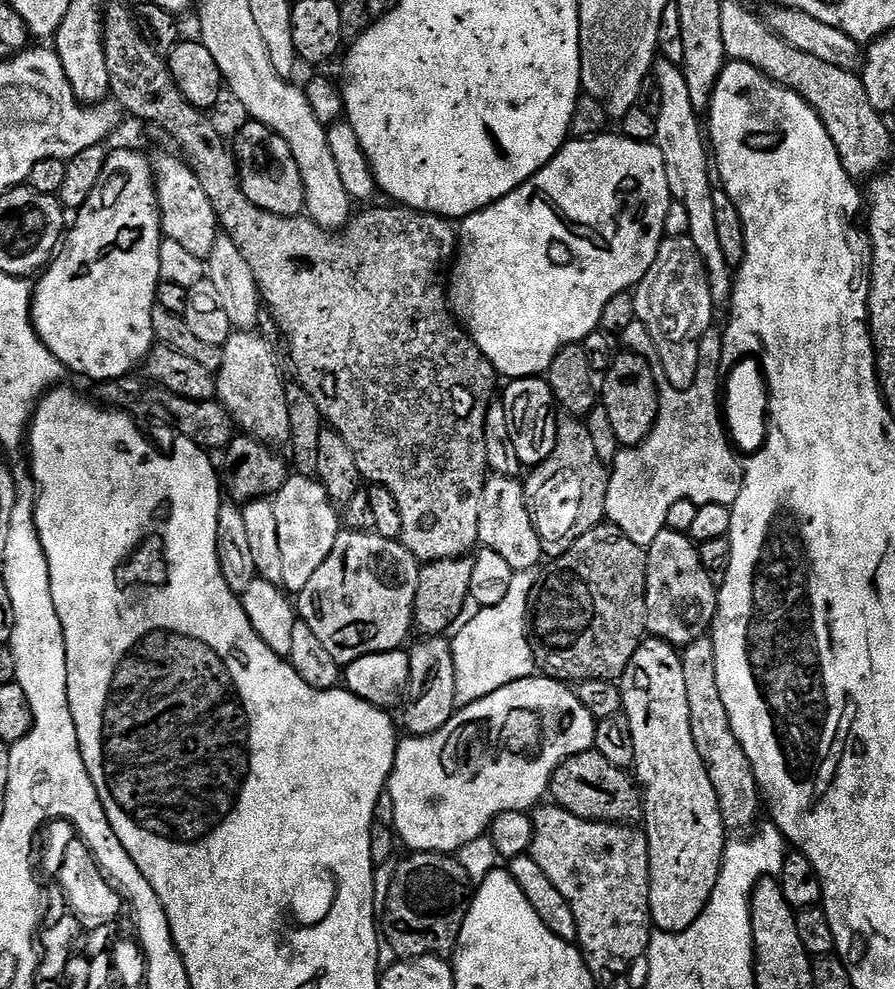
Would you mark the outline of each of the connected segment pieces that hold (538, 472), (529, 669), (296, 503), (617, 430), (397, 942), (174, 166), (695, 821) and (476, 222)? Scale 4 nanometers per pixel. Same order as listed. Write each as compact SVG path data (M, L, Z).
M561 415L556 422L556 445L550 458L535 465L529 471L532 473L528 480L523 481L526 506L530 510L534 530L538 530L545 557L566 554L578 538L605 519L609 471L609 465L598 458L598 450L594 450L587 423L575 416Z
M518 572L510 582L510 591L498 606L481 608L472 622L459 630L450 640L454 658L454 694L457 705L473 704L494 690L502 690L515 680L521 680L537 671L529 640L526 610L531 590L537 577L532 572Z
M289 475L288 481L275 492L272 505L274 518L278 520L278 547L282 553L282 587L289 594L299 594L306 590L306 582L310 582L310 577L318 570L318 566L326 562L330 550L334 550L334 542L342 530L342 520L320 481L311 476Z
M631 350L613 355L611 368L602 376L602 407L610 414L610 426L620 446L635 446L652 432L660 409L660 391L656 388L650 362Z
M412 852L400 865L395 865L392 873L390 890L382 906L382 935L389 940L397 957L409 960L417 960L419 956L443 957L455 949L473 891L471 878L466 874L466 870L462 870L455 855L442 852Z
M179 155L155 157L154 179L156 182L156 205L160 208L160 231L167 239L176 240L190 254L206 258L214 250L218 235L218 221L202 182Z
M645 639L630 658L630 664L618 683L624 703L622 712L630 722L630 734L634 734L634 779L642 789L642 831L648 839L648 885L652 922L657 929L681 932L700 917L718 882L726 843L726 829L718 794L714 790L714 782L710 782L702 754L698 754L698 746L694 746L680 652L665 640Z
M603 132L597 136L567 141L546 167L536 172L509 196L503 196L501 200L496 200L490 206L459 221L456 255L450 268L450 279L446 284L448 307L451 308L452 315L462 325L464 331L478 346L478 350L482 350L482 354L491 362L497 373L501 377L508 376L509 381L536 378L547 373L550 362L554 360L558 350L566 347L567 344L581 343L589 334L597 331L606 302L610 302L614 294L635 289L642 277L650 270L650 266L654 266L655 260L652 256L657 256L660 252L661 242L665 239L666 213L674 202L666 177L662 152L654 142L634 140L623 134L610 133Z

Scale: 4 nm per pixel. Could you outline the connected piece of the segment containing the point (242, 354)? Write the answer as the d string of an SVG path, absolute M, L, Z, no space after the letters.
M236 330L222 345L224 361L215 373L216 395L232 416L232 423L241 433L253 436L269 446L280 446L290 437L290 410L284 393L285 377L280 377L272 348L252 330Z

